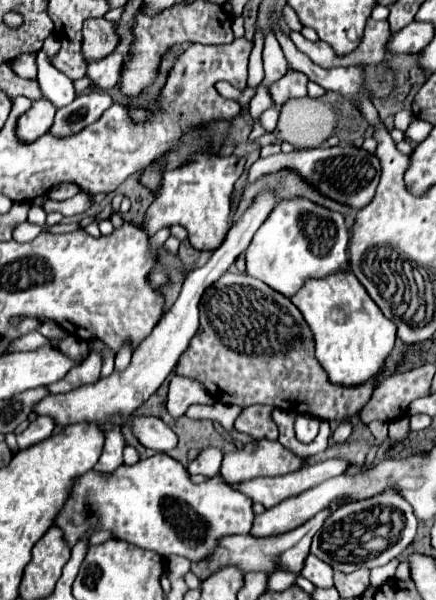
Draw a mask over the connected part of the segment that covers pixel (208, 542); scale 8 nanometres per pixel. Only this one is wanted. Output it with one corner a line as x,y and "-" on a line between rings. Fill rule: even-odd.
155,453
153,457
143,459
131,467
121,465
113,475
109,475
109,479
105,479
105,475
95,475
95,471
89,471
79,477
69,501
57,515
55,523
65,531
69,547
73,547
87,529
95,527
99,531
109,529
115,533
117,539
123,539
143,549
157,551
161,557
175,553
187,557
191,563
201,563
213,555
221,537
247,535
253,527
253,519
253,501
247,495
233,491
217,477
209,479
207,483
195,485
189,481
189,473
179,461
171,459
165,453

